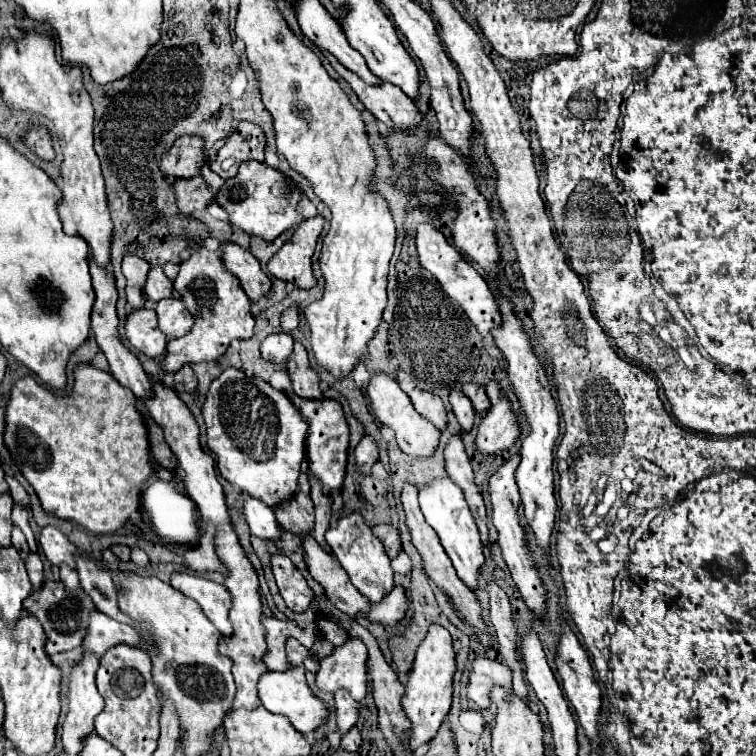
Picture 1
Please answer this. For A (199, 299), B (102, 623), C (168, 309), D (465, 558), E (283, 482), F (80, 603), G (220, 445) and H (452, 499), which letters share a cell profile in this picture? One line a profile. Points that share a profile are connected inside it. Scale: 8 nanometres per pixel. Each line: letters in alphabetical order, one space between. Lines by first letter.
A
B
C
D H
E G
F

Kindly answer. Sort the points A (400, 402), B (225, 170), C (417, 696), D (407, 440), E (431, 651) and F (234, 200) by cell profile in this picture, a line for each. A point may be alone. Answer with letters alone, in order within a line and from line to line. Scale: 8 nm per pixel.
A D
B
C E
F

